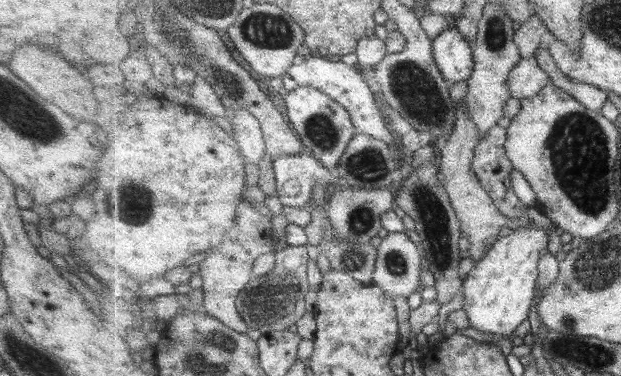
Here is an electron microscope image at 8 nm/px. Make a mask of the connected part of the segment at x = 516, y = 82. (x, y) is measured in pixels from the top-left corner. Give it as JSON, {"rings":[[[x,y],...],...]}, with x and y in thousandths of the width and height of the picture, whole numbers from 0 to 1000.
{"rings":[[[863,149],[853,157],[842,154],[824,186],[818,218],[824,258],[837,266],[862,258],[876,229],[886,223],[889,213],[868,176]]]}

